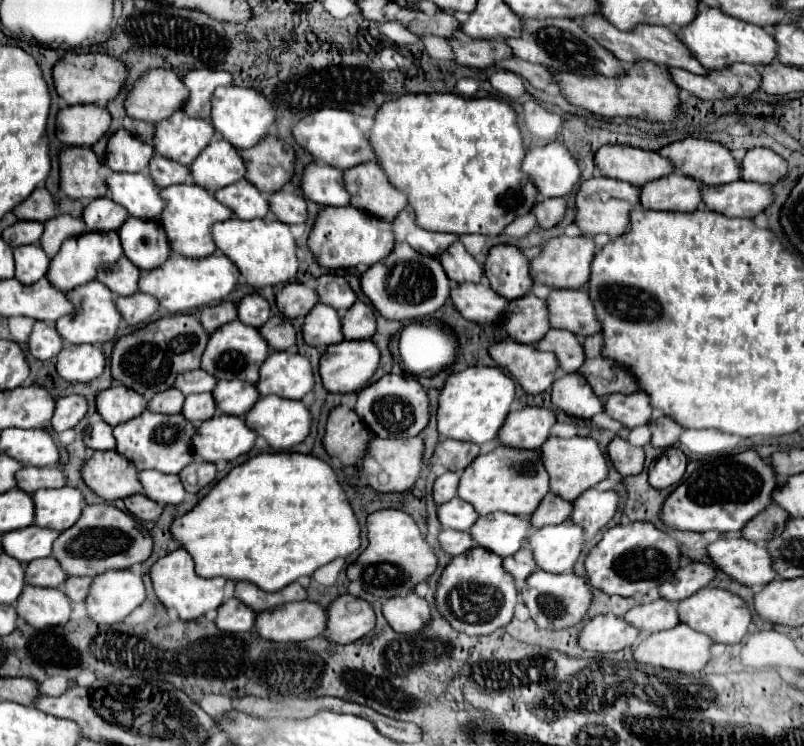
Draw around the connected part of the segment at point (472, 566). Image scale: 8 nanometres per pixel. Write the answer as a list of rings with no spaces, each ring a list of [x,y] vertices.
[[[476,546],[460,556],[454,556],[452,562],[442,570],[434,604],[454,630],[468,636],[482,636],[504,628],[512,620],[516,598],[516,586],[512,582],[512,576],[504,572],[502,558],[490,550],[484,550],[482,546]]]

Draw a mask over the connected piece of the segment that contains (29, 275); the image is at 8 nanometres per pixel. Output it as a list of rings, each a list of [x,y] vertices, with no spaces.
[[[38,244],[14,248],[14,262],[16,262],[14,276],[24,284],[38,282],[50,266],[50,258],[44,254],[44,250],[40,250]]]

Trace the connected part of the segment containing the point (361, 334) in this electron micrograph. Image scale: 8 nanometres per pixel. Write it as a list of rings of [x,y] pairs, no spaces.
[[[354,302],[342,318],[344,340],[362,340],[370,338],[376,332],[376,318],[368,304]]]

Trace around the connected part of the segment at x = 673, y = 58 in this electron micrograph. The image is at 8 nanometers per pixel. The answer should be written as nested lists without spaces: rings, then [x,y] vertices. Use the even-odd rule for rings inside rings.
[[[592,14],[592,16],[582,18],[582,26],[588,30],[588,34],[592,34],[592,38],[596,38],[600,44],[608,46],[608,50],[612,50],[612,54],[616,54],[622,62],[638,64],[642,60],[650,60],[650,62],[656,62],[656,64],[668,66],[668,68],[684,68],[692,74],[708,74],[708,70],[690,54],[688,46],[682,44],[680,38],[676,36],[676,32],[670,28],[638,26],[634,32],[620,32],[602,14]]]

